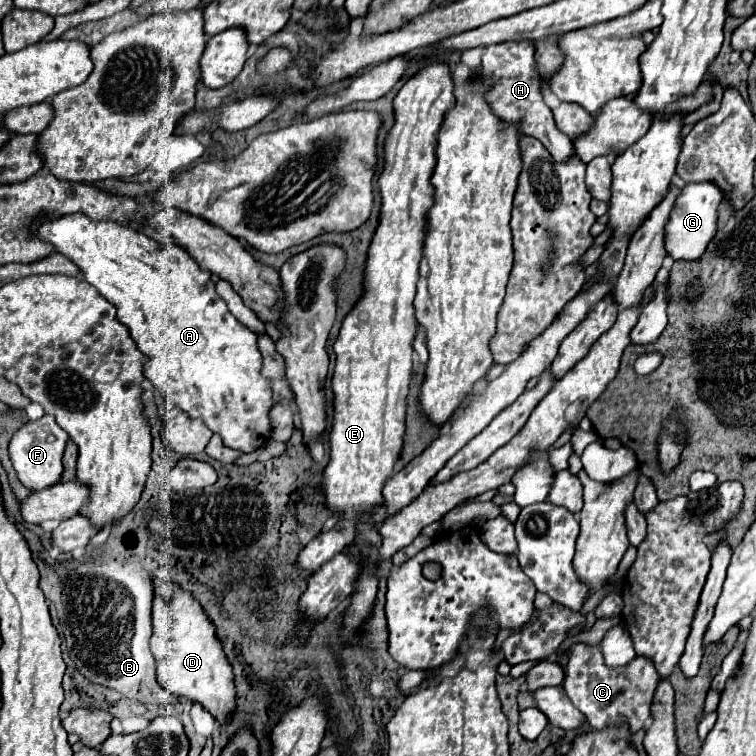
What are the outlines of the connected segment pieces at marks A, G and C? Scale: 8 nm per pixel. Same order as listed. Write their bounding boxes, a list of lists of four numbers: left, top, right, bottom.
[[37,214,271,452],[665,182,721,260],[563,642,657,732]]

